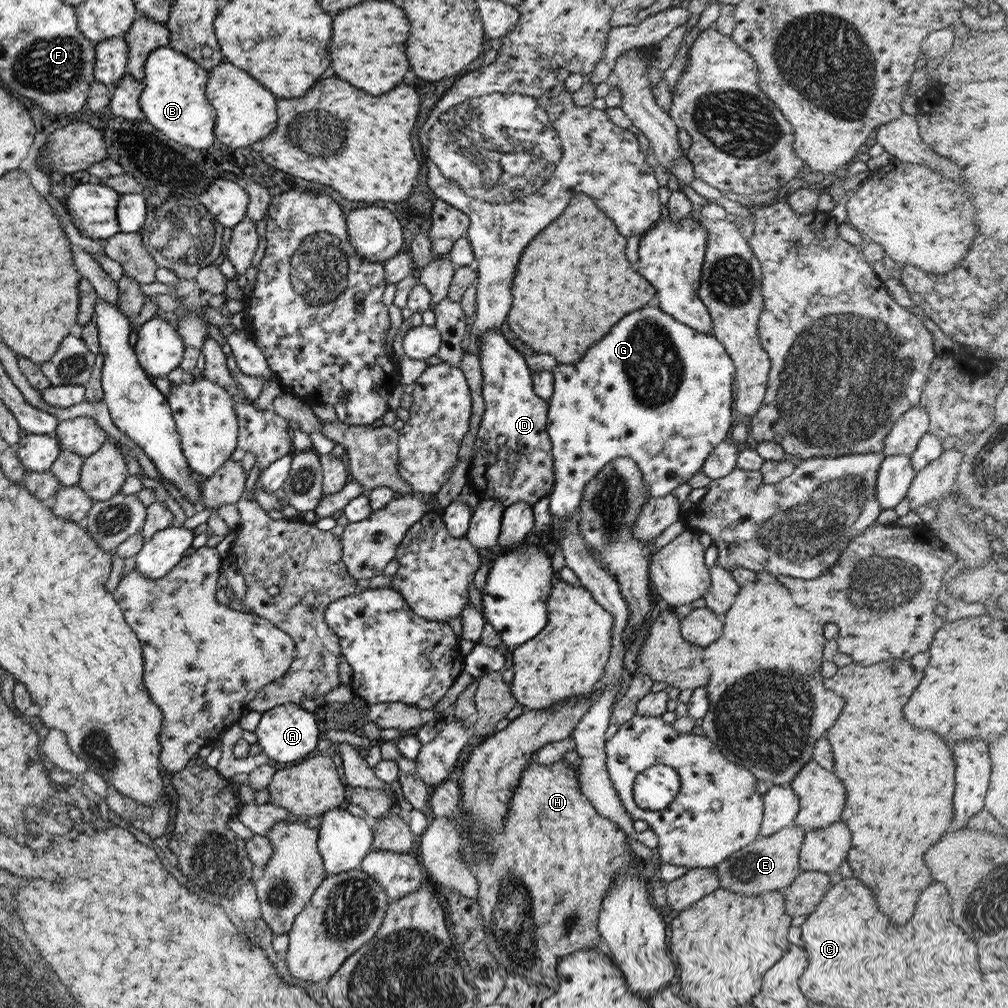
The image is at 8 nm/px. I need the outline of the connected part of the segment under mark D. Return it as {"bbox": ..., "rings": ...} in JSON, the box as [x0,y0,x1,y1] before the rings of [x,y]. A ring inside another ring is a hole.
{"bbox":[467,330,554,508],"rings":[[[486,330],[478,340],[478,348],[484,411],[473,441],[473,456],[468,466],[467,484],[479,498],[495,499],[503,508],[517,501],[525,501],[533,506],[539,497],[550,494],[554,479],[551,444],[545,432],[546,401],[533,392],[530,370],[525,359],[507,342],[500,330]]]}

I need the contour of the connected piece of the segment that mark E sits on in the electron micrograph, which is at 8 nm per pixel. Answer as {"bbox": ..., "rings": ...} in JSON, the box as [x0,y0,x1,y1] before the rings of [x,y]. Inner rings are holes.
{"bbox":[715,824,805,896],"rings":[[[795,824],[787,825],[770,836],[753,839],[747,846],[724,858],[715,866],[719,887],[749,896],[789,886],[802,871],[798,865],[798,854],[805,833],[801,829]]]}

